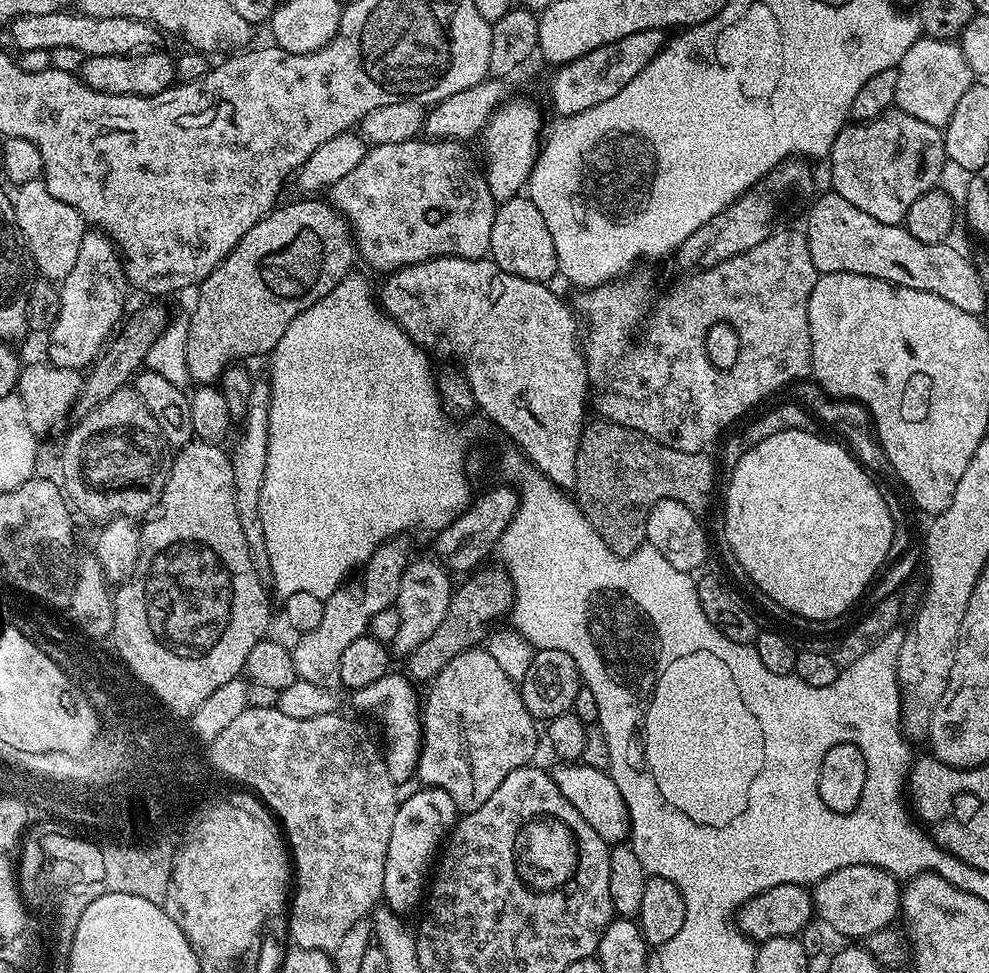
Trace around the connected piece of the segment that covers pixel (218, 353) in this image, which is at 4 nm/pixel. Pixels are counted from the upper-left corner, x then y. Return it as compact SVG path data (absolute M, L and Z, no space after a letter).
M320 198L300 199L304 200L296 200L293 204L281 203L261 218L198 286L197 292L200 293L196 296L196 309L192 316L187 317L186 366L189 381L197 385L212 384L219 381L229 364L247 361L247 356L272 353L282 334L286 334L286 326L290 326L302 310L330 294L330 290L334 290L334 286L353 271L352 259L355 261L358 253L347 220L331 203L324 201L323 204Z

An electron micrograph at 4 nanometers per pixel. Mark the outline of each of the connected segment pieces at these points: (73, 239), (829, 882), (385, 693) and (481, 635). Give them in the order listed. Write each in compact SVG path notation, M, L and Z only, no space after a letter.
M43 179L26 182L15 189L12 202L16 211L16 221L20 233L28 243L35 271L43 279L63 282L66 274L74 270L78 259L78 249L82 247L82 238L86 231L86 222L74 210L74 206L66 206L66 202L58 202L54 194L45 186Z
M842 866L842 870L834 870L823 876L811 889L812 906L815 915L838 935L863 938L866 934L874 934L874 930L889 927L895 916L897 919L901 891L901 881L878 866Z
M389 674L378 678L378 682L370 682L370 686L362 686L351 693L352 704L360 712L373 716L384 731L382 751L384 761L390 770L390 778L394 781L413 779L416 764L420 760L422 743L422 700L416 697L407 675Z
M481 567L473 571L467 577L464 585L457 587L450 598L450 606L446 610L446 618L442 618L442 623L438 625L438 630L418 646L406 658L407 675L413 681L425 680L431 682L436 675L458 654L462 654L467 648L477 647L489 635L491 626L495 620L500 620L509 615L512 610L512 579L508 577L503 567L496 568Z

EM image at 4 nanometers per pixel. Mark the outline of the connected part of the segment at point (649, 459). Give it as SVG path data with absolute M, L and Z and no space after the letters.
M596 418L593 424L592 421L585 423L580 433L580 445L574 453L574 500L584 517L592 523L602 542L606 542L608 549L619 556L629 556L645 547L648 515L660 500L677 500L691 512L704 514L712 500L712 491L716 488L716 464L708 455L707 451L674 450L638 430L630 430L626 426L615 424L613 420Z

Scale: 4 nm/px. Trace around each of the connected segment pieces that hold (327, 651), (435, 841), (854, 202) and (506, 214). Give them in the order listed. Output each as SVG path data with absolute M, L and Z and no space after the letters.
M401 534L386 541L365 561L352 584L343 585L327 597L322 610L322 622L318 622L314 630L303 633L296 645L291 645L294 670L299 679L314 682L314 686L322 688L335 689L340 684L338 662L342 662L346 646L369 631L374 614L395 605L399 583L412 554L408 539L407 535Z
M422 786L418 794L410 794L410 798L397 803L394 827L390 829L390 846L386 846L386 870L382 878L382 900L393 912L405 914L416 903L416 907L421 903L430 880L430 869L445 843L446 834L455 828L457 819L454 798L450 798L450 794L441 788Z
M889 110L867 123L852 122L845 126L838 138L834 138L831 160L831 187L842 198L846 198L850 206L866 210L866 214L870 214L870 218L878 218L878 222L903 225L910 205L941 183L940 175L944 172L944 164L946 165L944 134L941 129L921 122L918 118L910 118L910 114Z
M521 194L515 196L514 198L510 198L509 200L503 201L497 207L496 213L494 214L494 226L490 226L490 246L488 247L490 253L490 259L498 265L502 270L506 270L510 274L518 274L518 278L530 278L531 280L538 280L541 282L551 281L551 276L554 277L558 272L558 254L554 250L554 238L550 238L550 229L546 226L546 218L542 218L542 213L539 212L538 206L534 206L534 202L529 200L527 195Z

